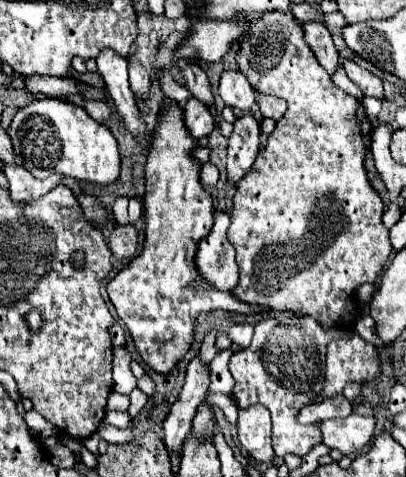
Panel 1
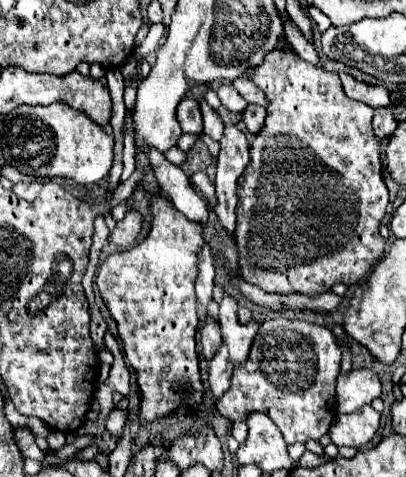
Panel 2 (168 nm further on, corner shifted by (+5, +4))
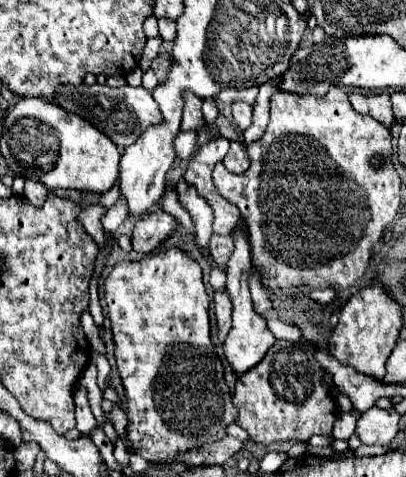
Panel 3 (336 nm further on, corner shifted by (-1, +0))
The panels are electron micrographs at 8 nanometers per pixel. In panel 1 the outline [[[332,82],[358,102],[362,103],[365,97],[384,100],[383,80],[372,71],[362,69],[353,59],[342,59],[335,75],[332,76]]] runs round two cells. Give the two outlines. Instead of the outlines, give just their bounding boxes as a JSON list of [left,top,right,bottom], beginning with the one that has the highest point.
[[341,58,384,100],[332,64,365,102]]

